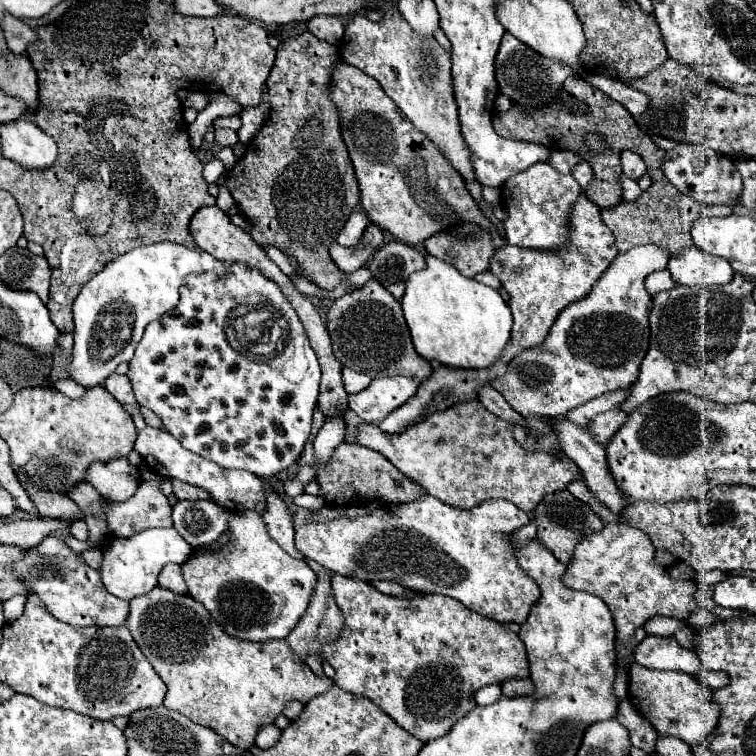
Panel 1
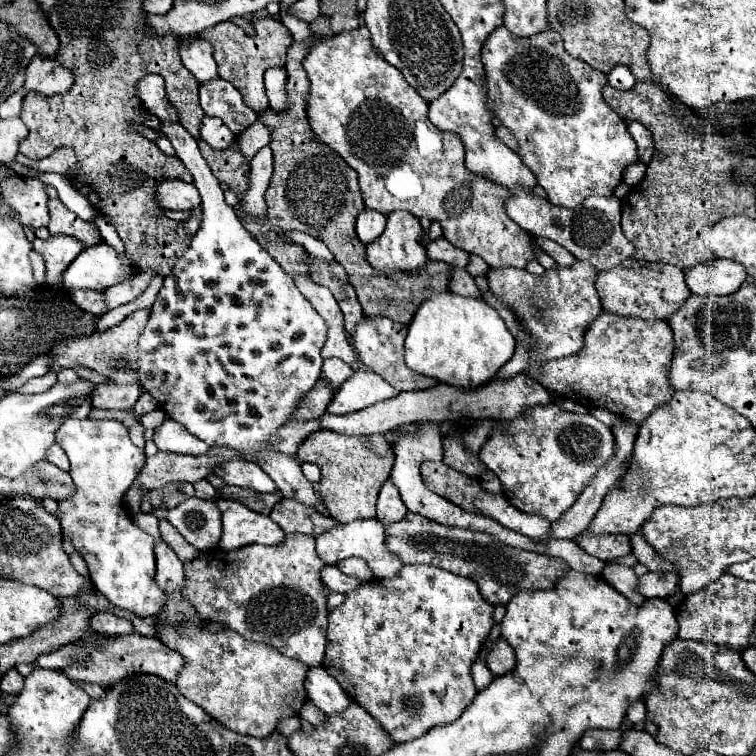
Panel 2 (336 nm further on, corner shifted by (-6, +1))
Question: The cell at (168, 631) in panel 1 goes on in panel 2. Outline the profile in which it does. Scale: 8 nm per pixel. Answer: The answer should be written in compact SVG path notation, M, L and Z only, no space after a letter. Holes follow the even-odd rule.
M135 514L133 522L155 536L155 556L157 556L157 586L165 592L165 606L155 616L157 618L157 638L163 644L169 644L171 650L181 652L185 666L177 676L177 690L201 706L211 718L231 728L233 732L267 738L279 720L297 716L301 706L307 702L305 678L307 666L301 660L289 660L277 648L271 648L261 642L251 642L221 628L211 632L205 628L205 620L195 612L193 604L183 598L181 588L187 582L185 570L177 554L159 538L159 520L151 514Z

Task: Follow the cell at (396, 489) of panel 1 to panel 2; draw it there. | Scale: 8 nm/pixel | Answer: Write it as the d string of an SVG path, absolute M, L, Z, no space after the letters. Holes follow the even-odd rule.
M319 430L303 442L297 456L301 462L311 462L321 468L319 496L331 518L341 524L357 518L375 518L379 488L385 484L395 464L393 450L383 434L347 436L331 430Z

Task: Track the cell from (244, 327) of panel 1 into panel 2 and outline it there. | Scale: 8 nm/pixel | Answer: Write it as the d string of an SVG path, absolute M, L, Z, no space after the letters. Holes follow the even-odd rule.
M161 122L161 130L165 132L165 136L169 138L169 142L173 144L179 160L185 164L185 168L191 172L193 176L193 184L197 186L201 198L203 198L203 204L201 204L201 210L203 210L203 220L201 220L201 228L199 232L193 236L185 256L181 256L181 260L177 260L175 268L171 270L171 274L163 280L163 286L157 294L157 300L153 302L153 308L151 308L151 316L149 316L149 322L143 330L143 334L139 336L139 368L137 368L137 376L139 376L139 382L143 386L145 392L149 392L151 396L155 396L155 400L159 400L159 406L165 410L165 414L173 420L177 420L183 428L187 428L187 432L191 432L193 436L197 436L199 440L203 440L205 444L209 446L227 446L231 450L235 450L237 454L241 454L245 460L249 462L255 462L261 470L265 470L265 474L269 474L273 478L273 482L277 484L279 492L287 498L295 498L303 504L307 504L309 508L315 508L319 504L319 496L315 494L313 490L313 484L303 476L301 472L301 462L295 458L295 456L285 456L283 452L279 452L273 442L271 442L271 436L279 432L281 426L285 426L287 422L291 422L291 416L295 412L295 408L299 406L299 402L305 398L307 392L311 392L311 388L315 386L315 382L319 380L321 376L321 366L323 366L323 358L321 358L321 348L323 344L327 342L327 324L325 320L317 314L317 310L311 306L311 302L297 290L293 278L275 262L275 258L243 228L241 220L237 218L235 210L231 206L227 206L227 202L223 200L223 190L219 186L219 180L213 176L209 164L205 162L205 158L201 156L199 152L199 146L197 146L197 140L177 122L177 124L171 124L171 122Z

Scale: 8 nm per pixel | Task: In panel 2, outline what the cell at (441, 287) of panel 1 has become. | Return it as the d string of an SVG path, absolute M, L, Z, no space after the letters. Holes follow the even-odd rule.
M451 290L429 296L421 308L415 312L413 322L409 324L409 334L405 338L405 362L411 370L441 380L459 388L475 388L487 384L495 378L499 368L511 360L515 352L515 338L507 330L507 324L495 308L491 308L483 298L469 298L453 294Z

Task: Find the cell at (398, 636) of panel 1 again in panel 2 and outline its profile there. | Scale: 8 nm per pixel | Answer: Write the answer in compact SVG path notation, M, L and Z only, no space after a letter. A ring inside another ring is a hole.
M425 564L403 566L399 570L399 576L393 576L391 580L371 580L371 582L365 582L365 584L361 584L359 588L355 588L351 592L347 592L345 594L345 602L329 612L327 652L325 652L323 668L341 684L341 688L349 694L351 700L361 704L375 720L381 722L381 726L391 734L391 738L397 744L409 742L409 740L415 740L415 738L427 734L435 726L445 726L445 724L455 722L463 714L463 710L473 702L473 698L477 696L477 688L475 688L475 682L473 682L473 676L471 676L471 666L477 660L477 656L479 656L479 652L481 652L481 648L485 644L485 638L487 638L487 634L489 634L489 630L493 626L491 614L493 614L493 606L487 604L481 598L479 588L477 588L477 584L473 580L457 576L457 574L451 574L451 572L441 570L437 566L425 566Z

